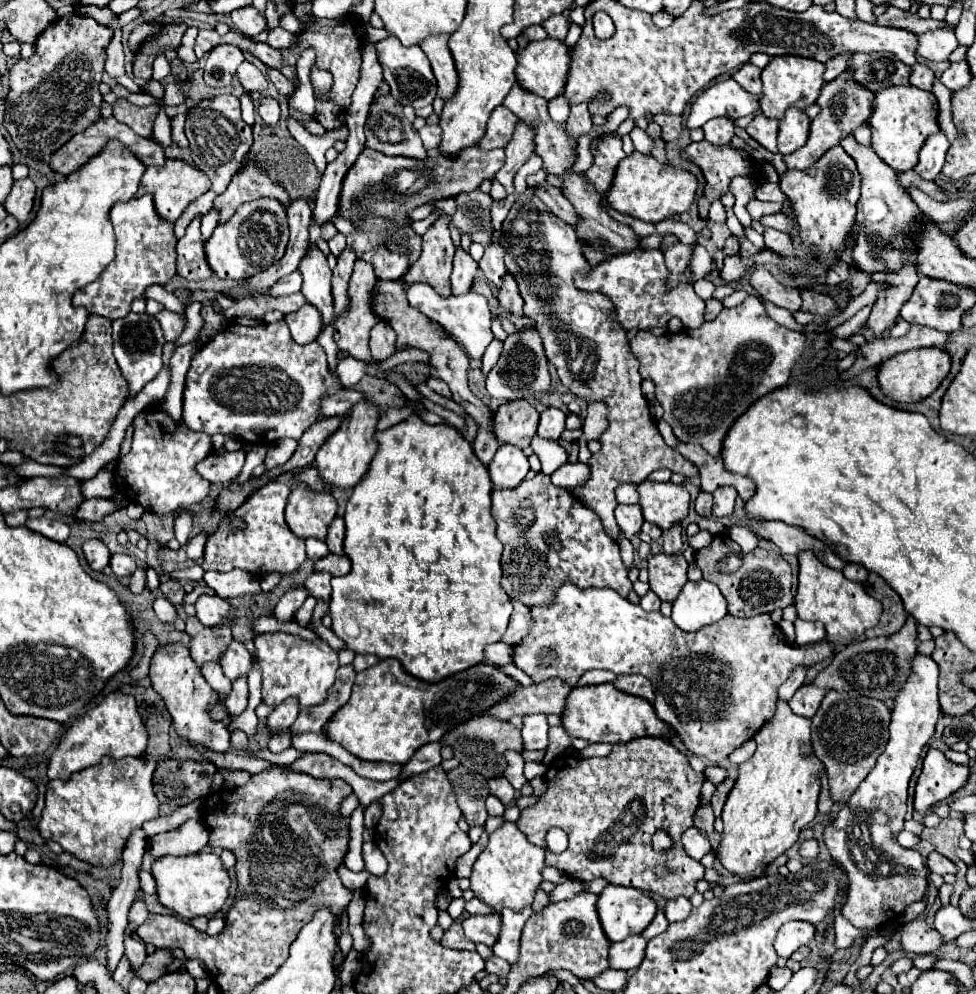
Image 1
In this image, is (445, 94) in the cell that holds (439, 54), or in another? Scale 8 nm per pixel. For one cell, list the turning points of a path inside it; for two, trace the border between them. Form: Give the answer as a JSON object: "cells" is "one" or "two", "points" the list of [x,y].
{"cells":"one","points":[[449,64]]}

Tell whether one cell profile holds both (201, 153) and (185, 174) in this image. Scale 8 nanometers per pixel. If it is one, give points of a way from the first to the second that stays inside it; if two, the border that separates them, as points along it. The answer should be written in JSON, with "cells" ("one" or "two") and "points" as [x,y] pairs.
{"cells":"two","points":[[174,225],[182,216],[184,210],[211,188],[210,179],[204,172],[193,165]]}

